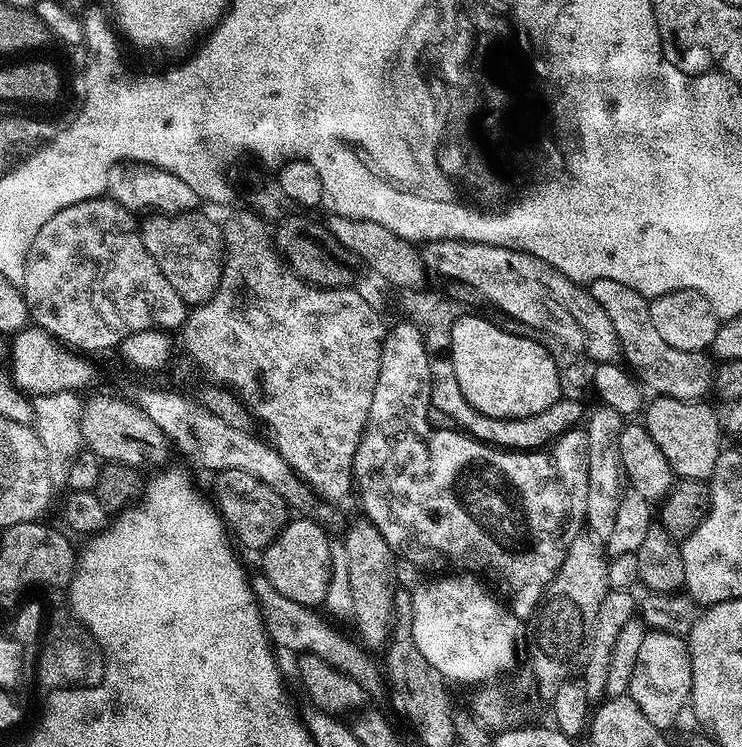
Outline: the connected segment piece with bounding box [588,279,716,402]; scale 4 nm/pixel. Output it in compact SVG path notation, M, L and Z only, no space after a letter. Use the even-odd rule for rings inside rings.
M593 280L588 293L606 312L614 326L623 361L639 383L655 395L678 398L679 401L701 401L715 383L715 365L701 352L676 350L662 340L652 324L649 299L622 282Z

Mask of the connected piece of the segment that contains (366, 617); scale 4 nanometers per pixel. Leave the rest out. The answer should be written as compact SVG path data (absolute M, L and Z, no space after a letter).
M359 518L342 536L346 546L346 563L350 573L350 591L354 598L354 610L351 619L356 620L355 635L370 650L383 649L387 645L392 626L392 598L398 590L396 583L397 555L392 547L378 534L378 526L374 526L366 518Z

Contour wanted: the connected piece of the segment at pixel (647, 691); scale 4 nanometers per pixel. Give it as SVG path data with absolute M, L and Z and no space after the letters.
M648 632L642 638L634 674L630 677L627 695L642 706L642 714L655 727L669 730L676 724L680 711L685 711L692 694L692 667L688 656L688 645L681 637L669 632Z

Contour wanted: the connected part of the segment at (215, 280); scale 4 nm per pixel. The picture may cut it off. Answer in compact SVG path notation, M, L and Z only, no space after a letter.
M196 215L148 218L142 224L144 245L146 250L150 250L150 258L158 262L158 270L166 274L166 282L174 286L174 290L189 306L206 304L211 300L220 289L226 261L223 227L204 216Z

